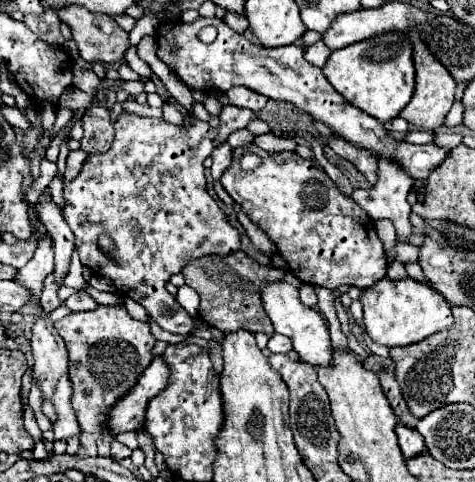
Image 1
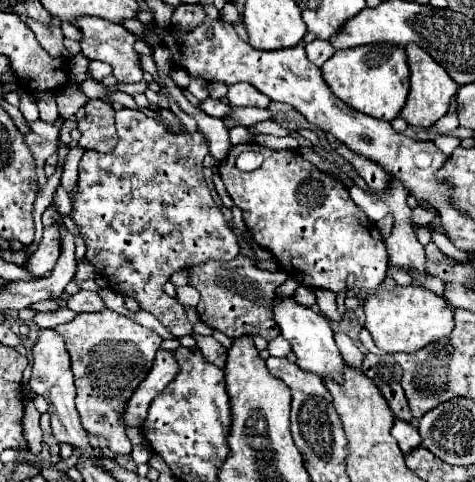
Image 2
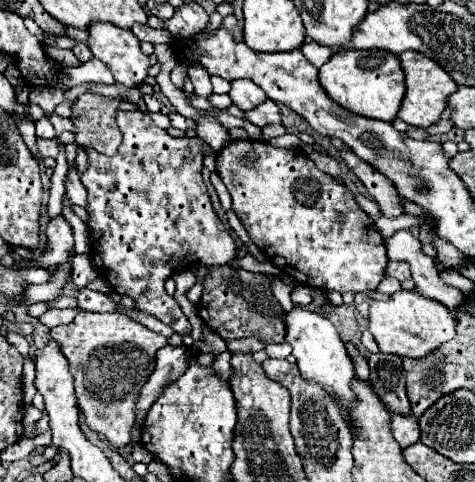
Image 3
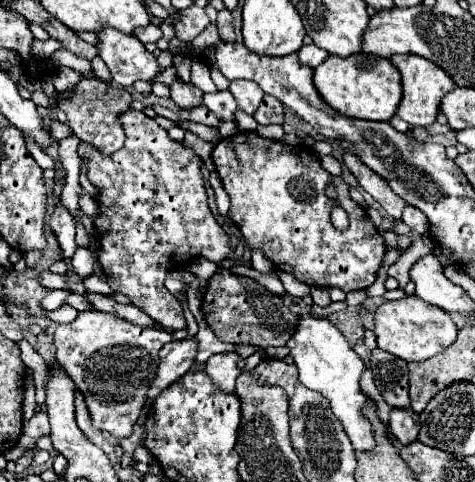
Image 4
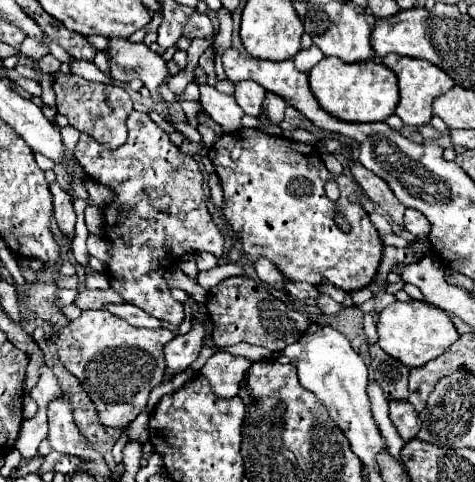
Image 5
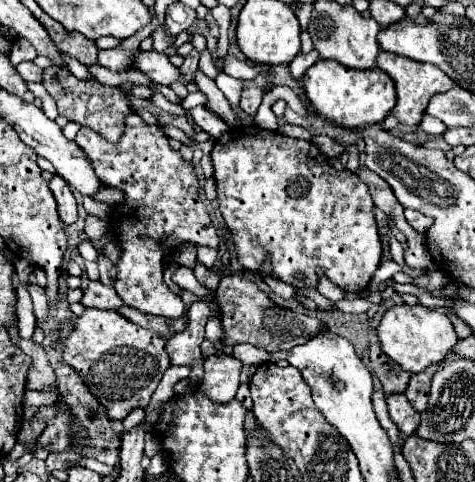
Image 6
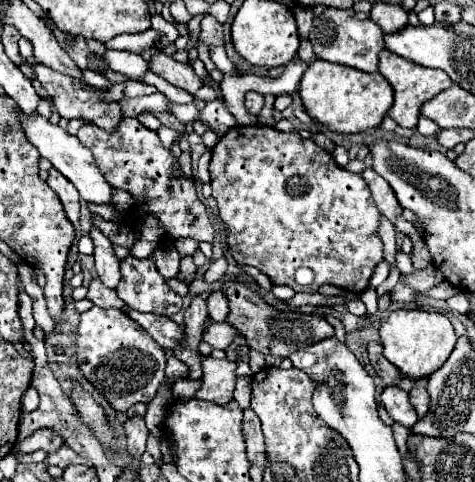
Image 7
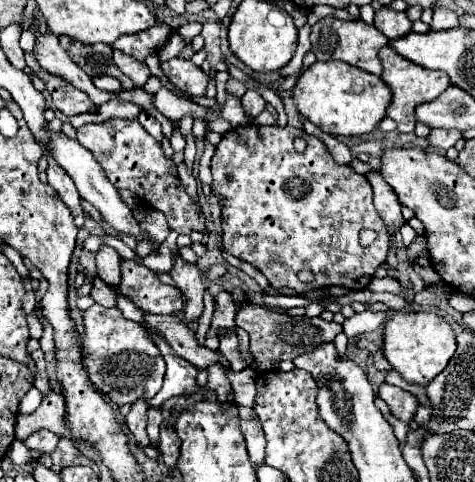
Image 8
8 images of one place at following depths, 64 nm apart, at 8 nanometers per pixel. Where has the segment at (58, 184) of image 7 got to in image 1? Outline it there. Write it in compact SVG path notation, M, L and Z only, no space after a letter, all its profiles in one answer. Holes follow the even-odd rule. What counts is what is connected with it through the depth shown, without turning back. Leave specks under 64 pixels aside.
M46 234L44 240L40 240L40 246L38 246L34 258L26 266L18 268L14 282L24 284L24 288L28 288L32 292L30 302L40 304L44 278L52 272L54 272L54 250L52 250L52 238Z

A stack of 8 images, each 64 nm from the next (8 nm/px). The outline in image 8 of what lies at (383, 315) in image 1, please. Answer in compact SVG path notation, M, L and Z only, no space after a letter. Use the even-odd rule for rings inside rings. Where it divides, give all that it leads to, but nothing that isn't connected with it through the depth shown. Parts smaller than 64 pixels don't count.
M394 312L384 324L384 356L408 382L426 386L450 362L456 350L456 334L450 324L434 312Z

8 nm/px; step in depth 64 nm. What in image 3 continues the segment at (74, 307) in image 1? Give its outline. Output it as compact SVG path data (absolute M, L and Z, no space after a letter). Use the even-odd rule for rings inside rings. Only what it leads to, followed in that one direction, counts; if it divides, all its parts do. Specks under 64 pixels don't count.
M82 288L76 296L78 302L78 310L86 310L86 312L116 312L114 302L110 300L110 296L94 292L90 288Z

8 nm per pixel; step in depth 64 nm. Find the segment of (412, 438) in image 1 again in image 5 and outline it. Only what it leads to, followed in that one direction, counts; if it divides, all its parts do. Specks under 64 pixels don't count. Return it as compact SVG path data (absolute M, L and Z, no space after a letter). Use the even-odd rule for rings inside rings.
M390 402L390 420L396 426L396 430L404 442L416 438L416 434L420 430L420 418L418 418L416 410L412 408L412 404Z

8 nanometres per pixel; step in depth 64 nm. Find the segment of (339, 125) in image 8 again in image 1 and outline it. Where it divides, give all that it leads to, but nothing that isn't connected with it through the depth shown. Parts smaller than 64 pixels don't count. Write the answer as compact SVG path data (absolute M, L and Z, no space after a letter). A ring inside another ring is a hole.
M384 32L372 36L372 40L362 40L360 44L350 44L348 48L334 50L322 68L328 82L356 108L374 116L380 122L396 118L414 94L414 60L412 42L408 36L396 32Z

